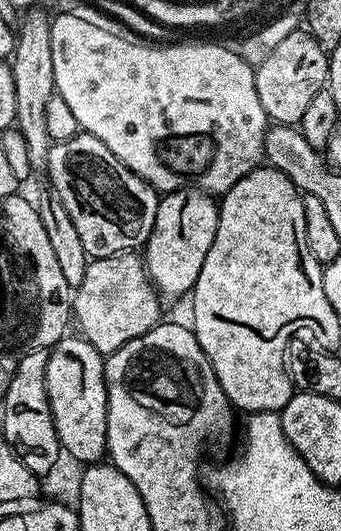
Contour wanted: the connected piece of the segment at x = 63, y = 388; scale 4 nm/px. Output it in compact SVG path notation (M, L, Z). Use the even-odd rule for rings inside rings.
M65 335L56 340L57 345L49 351L45 384L51 405L52 420L55 421L56 435L63 449L71 452L84 465L100 462L106 456L106 411L107 389L105 357L98 353L90 342L79 335Z

